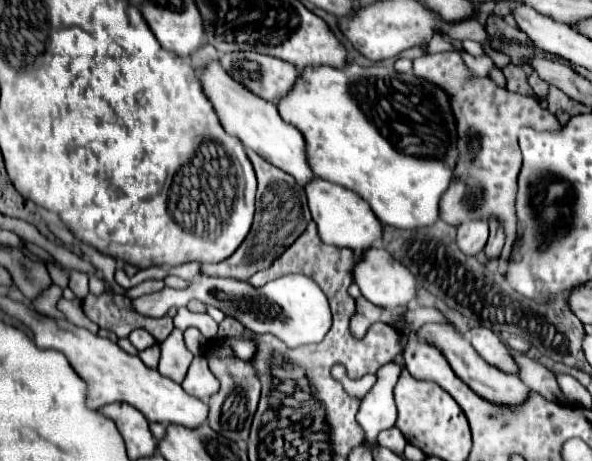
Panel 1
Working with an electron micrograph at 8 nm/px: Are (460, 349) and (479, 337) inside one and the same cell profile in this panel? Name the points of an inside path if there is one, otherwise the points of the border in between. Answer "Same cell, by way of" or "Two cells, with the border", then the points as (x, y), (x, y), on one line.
Two cells, with the border (468, 335), (471, 346), (473, 346), (481, 358), (485, 359), (485, 362), (507, 374), (519, 375)

